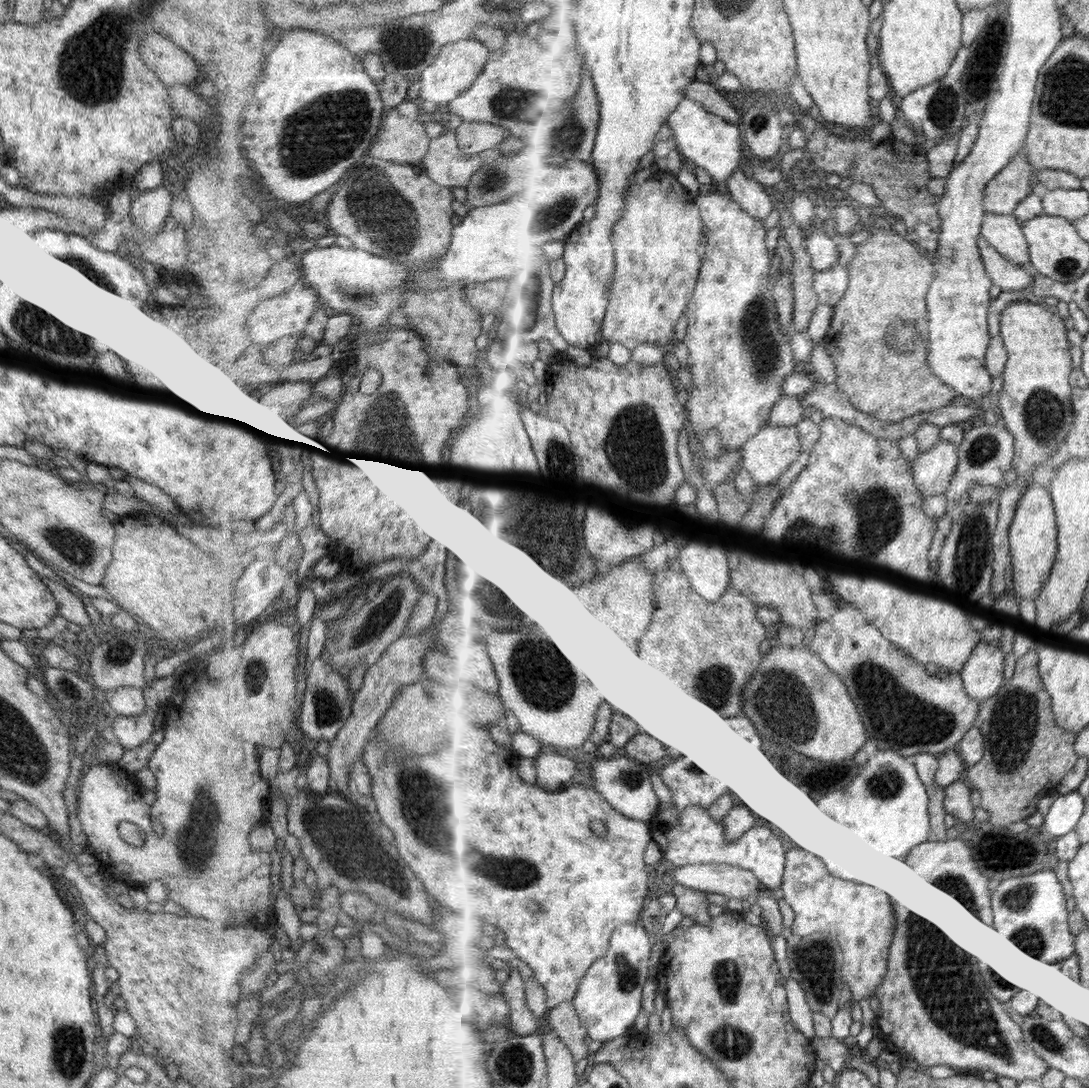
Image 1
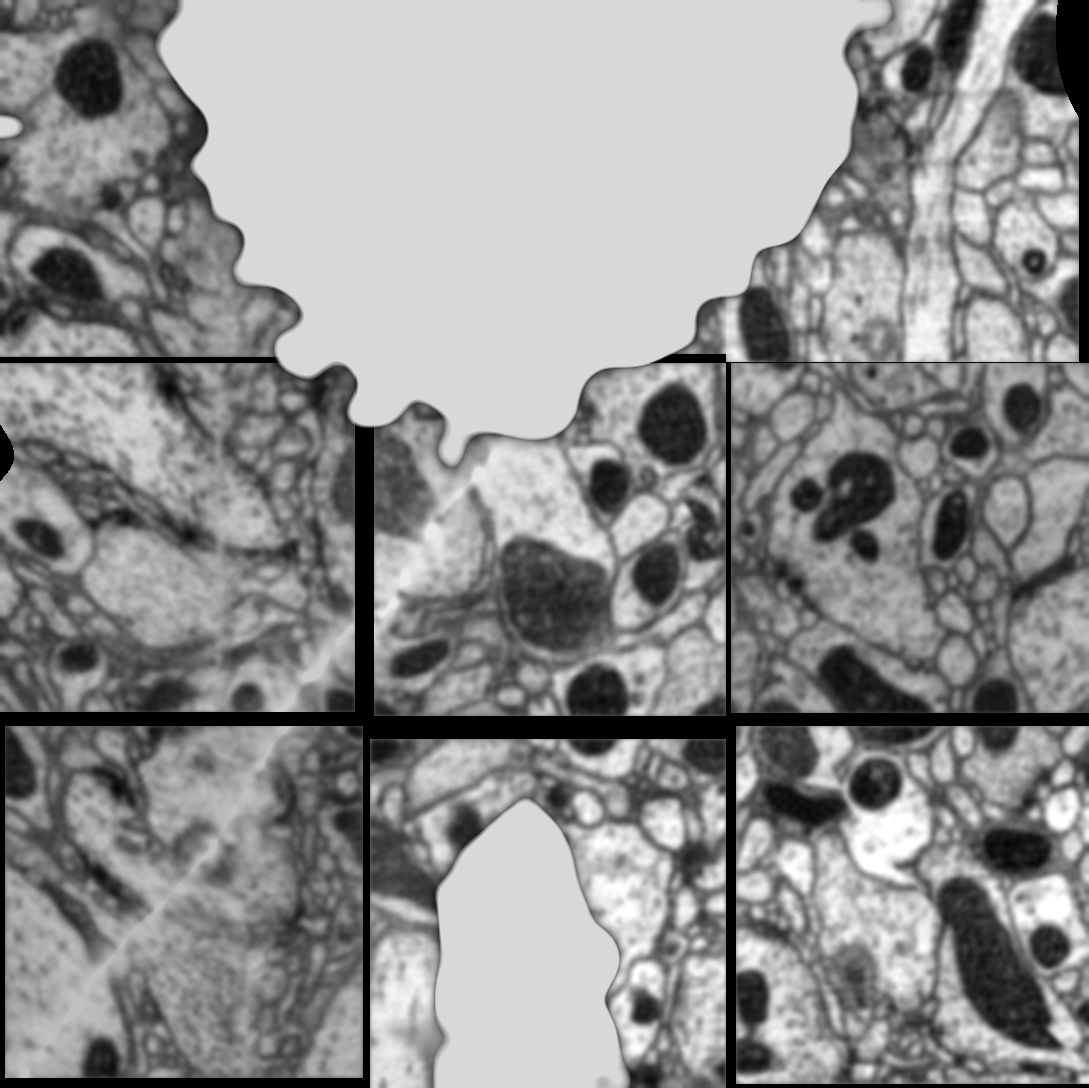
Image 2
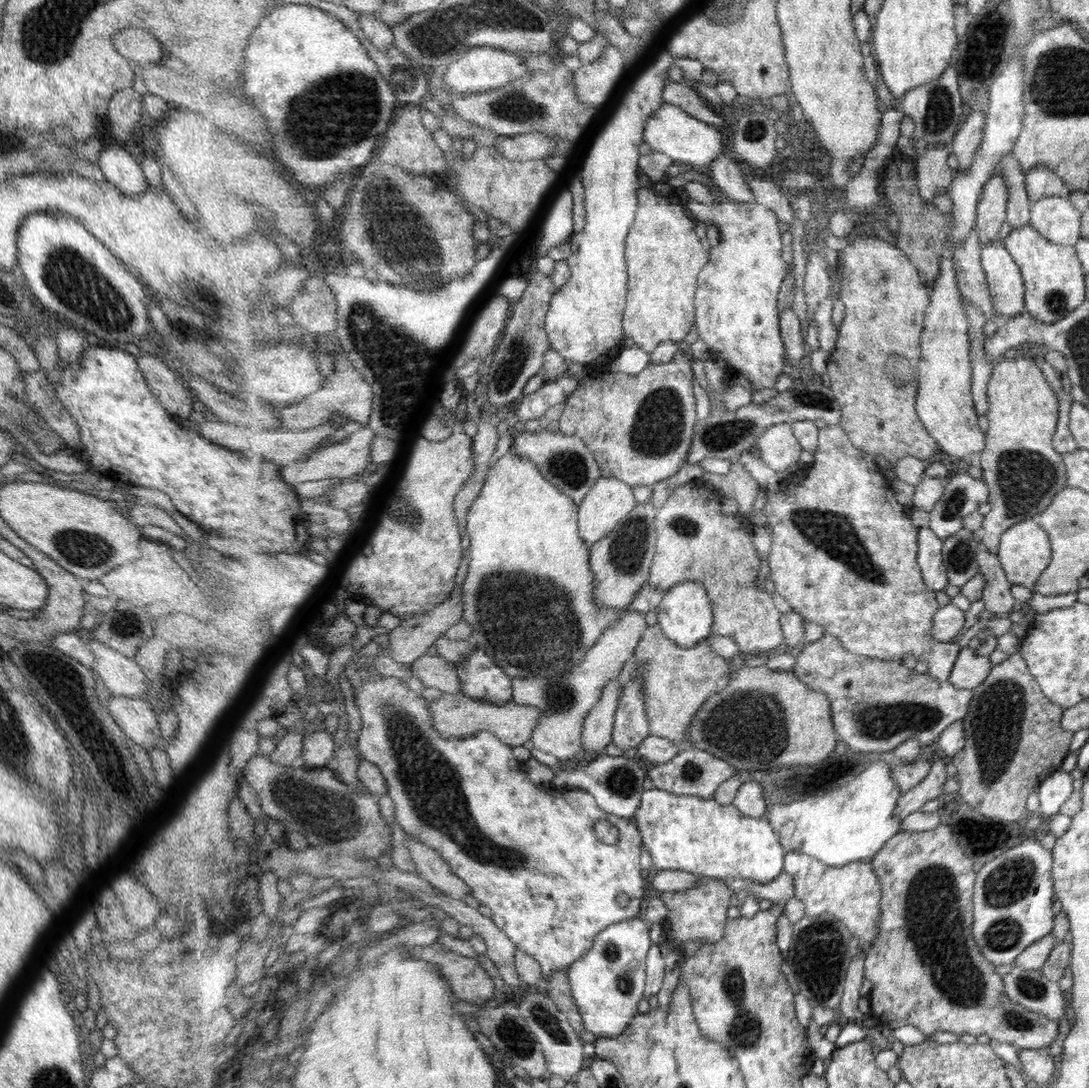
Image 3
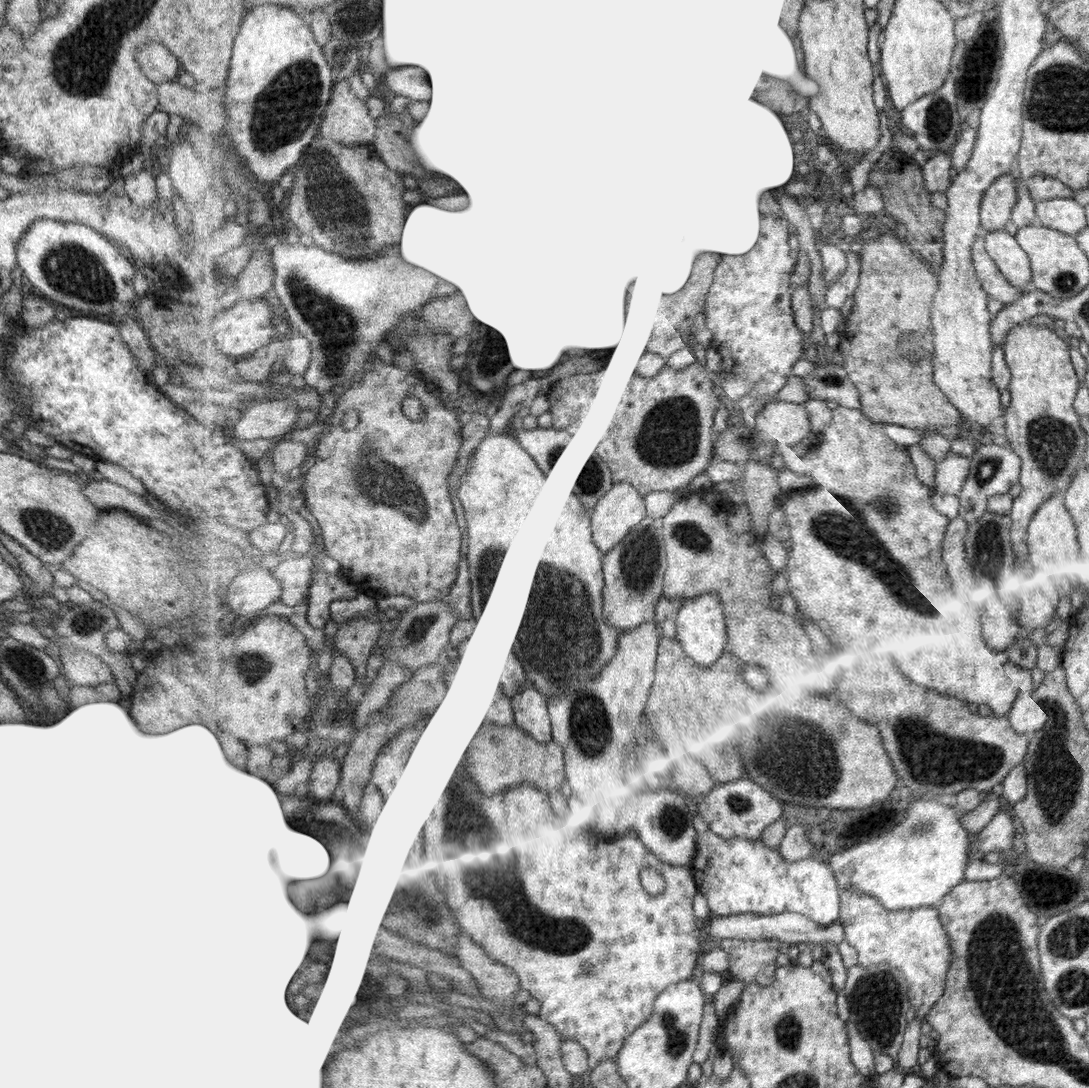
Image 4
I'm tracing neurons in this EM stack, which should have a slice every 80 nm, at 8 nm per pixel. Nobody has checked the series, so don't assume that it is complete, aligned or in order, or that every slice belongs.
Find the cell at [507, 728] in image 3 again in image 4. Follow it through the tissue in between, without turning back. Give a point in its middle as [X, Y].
[494, 758]

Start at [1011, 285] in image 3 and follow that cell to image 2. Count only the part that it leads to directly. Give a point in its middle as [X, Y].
[971, 212]

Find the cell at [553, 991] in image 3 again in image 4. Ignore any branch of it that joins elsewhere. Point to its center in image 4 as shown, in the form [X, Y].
[606, 1078]

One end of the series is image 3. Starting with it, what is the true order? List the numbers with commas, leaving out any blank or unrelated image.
3, 4, 1, 2

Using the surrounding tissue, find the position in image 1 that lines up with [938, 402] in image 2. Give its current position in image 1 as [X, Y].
[954, 405]

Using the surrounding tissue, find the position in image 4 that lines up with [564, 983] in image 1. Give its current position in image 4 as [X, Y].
[606, 1048]

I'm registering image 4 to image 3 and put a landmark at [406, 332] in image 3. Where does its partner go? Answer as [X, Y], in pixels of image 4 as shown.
[335, 287]

